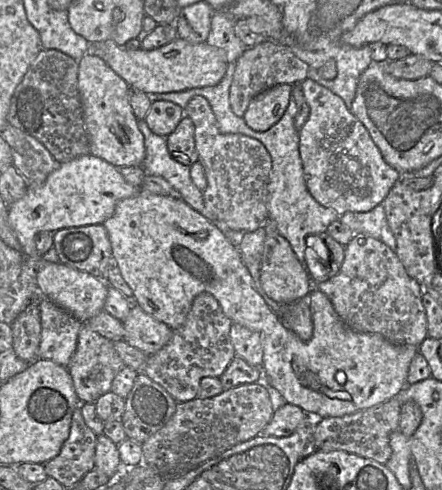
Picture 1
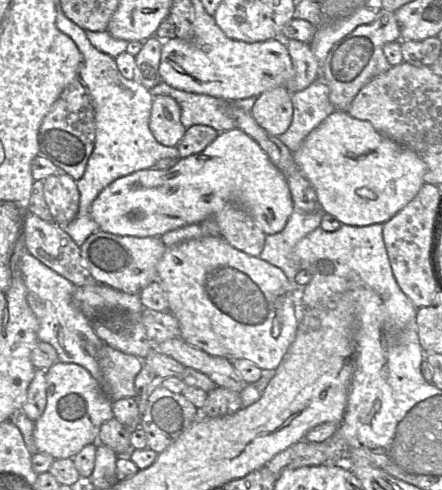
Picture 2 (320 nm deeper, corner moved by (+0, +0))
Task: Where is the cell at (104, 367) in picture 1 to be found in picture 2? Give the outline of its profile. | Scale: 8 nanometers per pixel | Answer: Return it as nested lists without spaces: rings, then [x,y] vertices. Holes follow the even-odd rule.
[[[107,344],[102,346],[98,351],[98,365],[110,387],[112,402],[134,398],[134,380],[143,364],[143,360],[134,355],[125,354]]]

